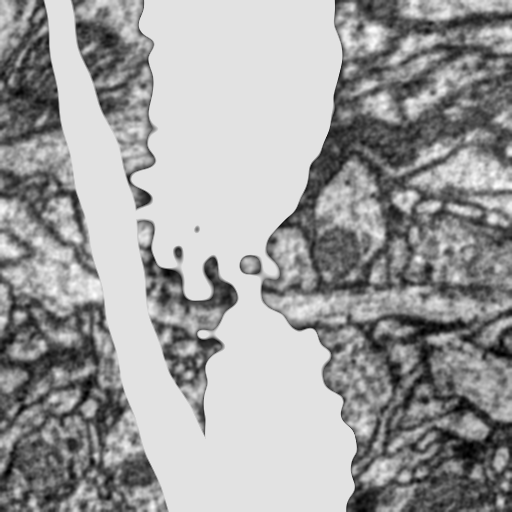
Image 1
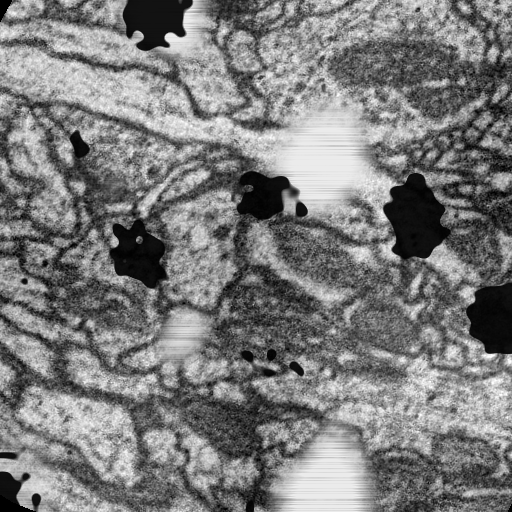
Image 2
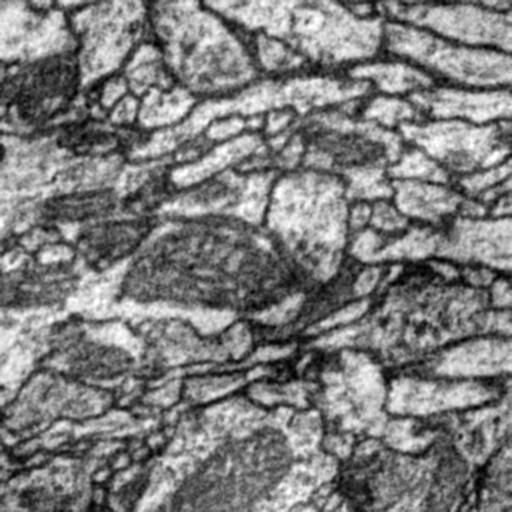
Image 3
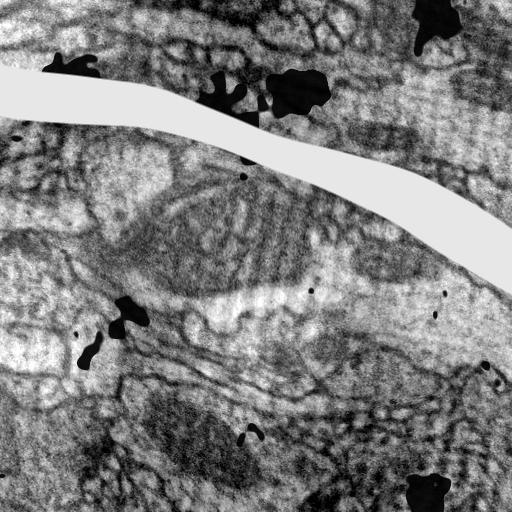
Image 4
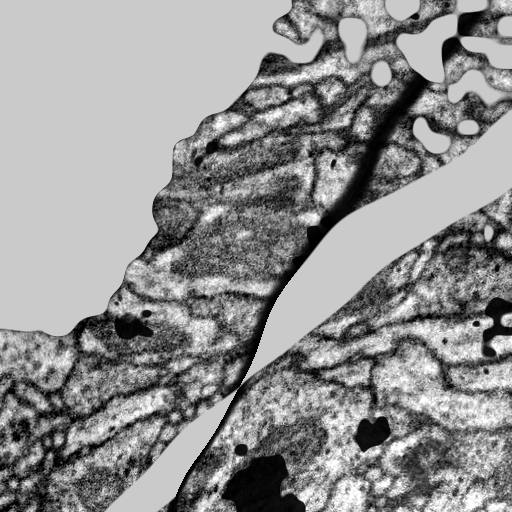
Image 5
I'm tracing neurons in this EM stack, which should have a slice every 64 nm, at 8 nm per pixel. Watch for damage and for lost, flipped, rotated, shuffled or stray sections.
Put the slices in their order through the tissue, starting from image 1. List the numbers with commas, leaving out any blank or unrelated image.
1, 2, 5, 3, 4

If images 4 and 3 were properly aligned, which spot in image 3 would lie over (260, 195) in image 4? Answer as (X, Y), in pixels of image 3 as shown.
(180, 230)

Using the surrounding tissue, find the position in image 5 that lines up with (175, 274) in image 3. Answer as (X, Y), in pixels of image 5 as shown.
(226, 249)

